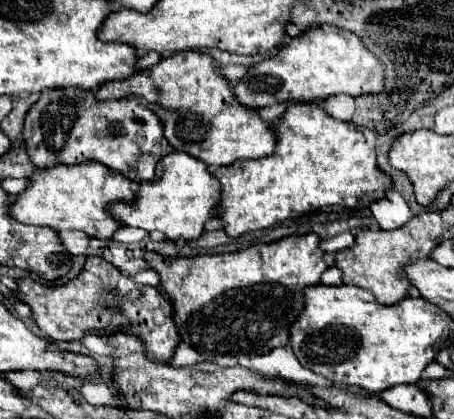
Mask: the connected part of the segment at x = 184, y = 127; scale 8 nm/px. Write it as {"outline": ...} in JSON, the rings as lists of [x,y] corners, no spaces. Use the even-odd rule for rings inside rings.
{"outline":[[[181,51],[173,53],[169,57],[163,57],[157,65],[151,69],[143,69],[133,73],[129,79],[121,81],[109,81],[101,85],[95,91],[95,99],[111,101],[111,99],[123,99],[123,97],[141,97],[147,103],[155,103],[161,107],[161,111],[155,111],[163,123],[165,139],[169,145],[177,151],[189,153],[191,157],[207,163],[209,167],[221,167],[221,165],[231,165],[237,159],[261,159],[273,153],[275,149],[275,139],[273,139],[273,129],[269,121],[263,121],[255,109],[243,107],[233,91],[229,89],[229,83],[217,75],[217,65],[209,55],[197,53],[197,51]]]}

